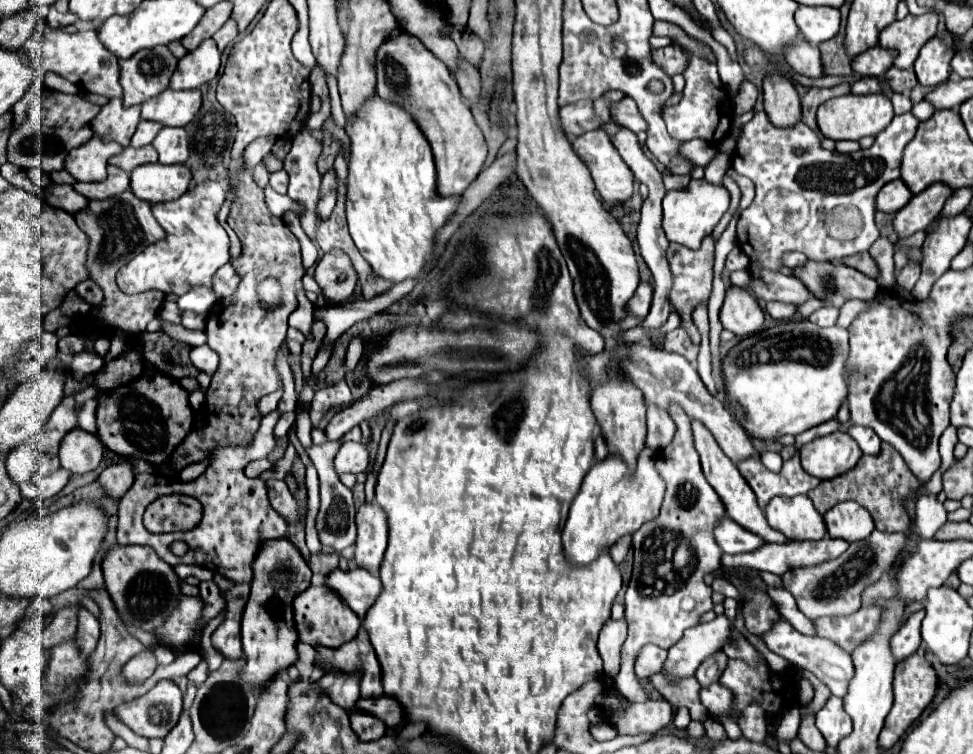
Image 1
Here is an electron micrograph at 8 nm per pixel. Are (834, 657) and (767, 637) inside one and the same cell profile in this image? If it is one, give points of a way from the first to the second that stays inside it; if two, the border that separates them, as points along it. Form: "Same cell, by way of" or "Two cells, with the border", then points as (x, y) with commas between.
Same cell, by way of (797, 641)

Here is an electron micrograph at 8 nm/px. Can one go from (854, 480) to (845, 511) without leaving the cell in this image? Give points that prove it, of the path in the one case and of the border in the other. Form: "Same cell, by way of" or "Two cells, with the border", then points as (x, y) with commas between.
Two cells, with the border (823, 515), (840, 502), (854, 501), (870, 513), (875, 529)

